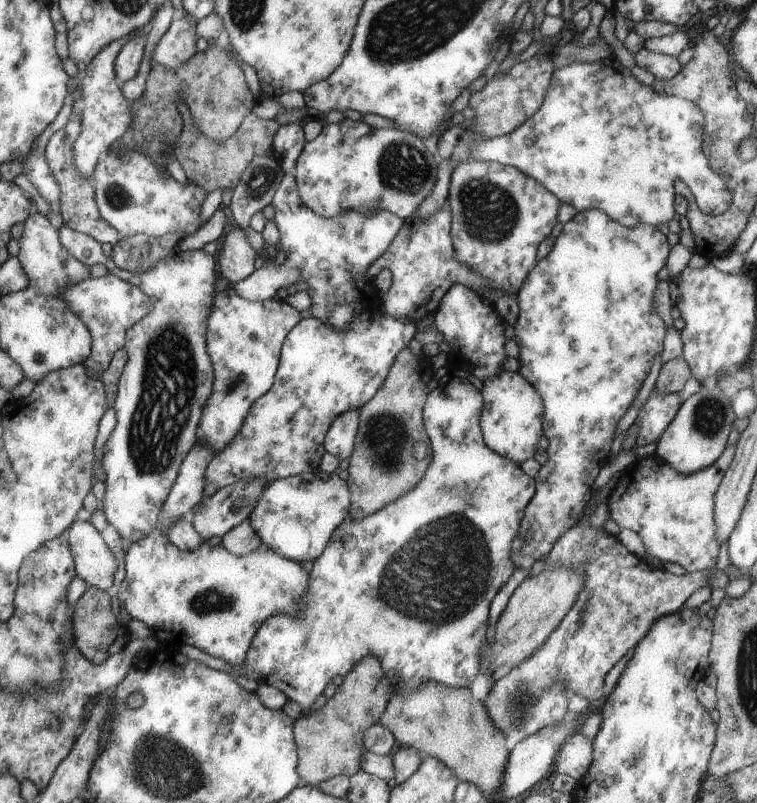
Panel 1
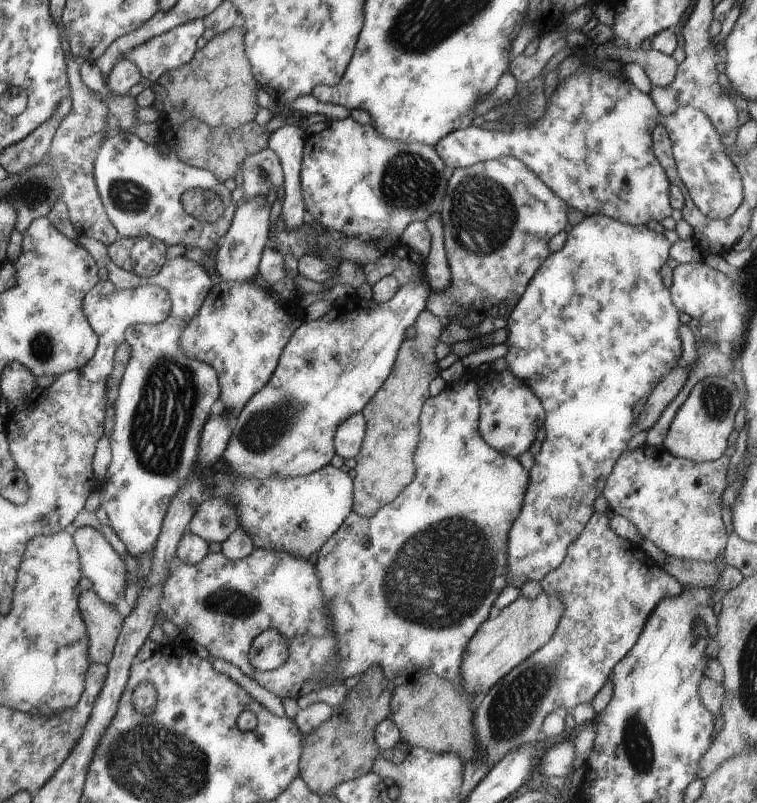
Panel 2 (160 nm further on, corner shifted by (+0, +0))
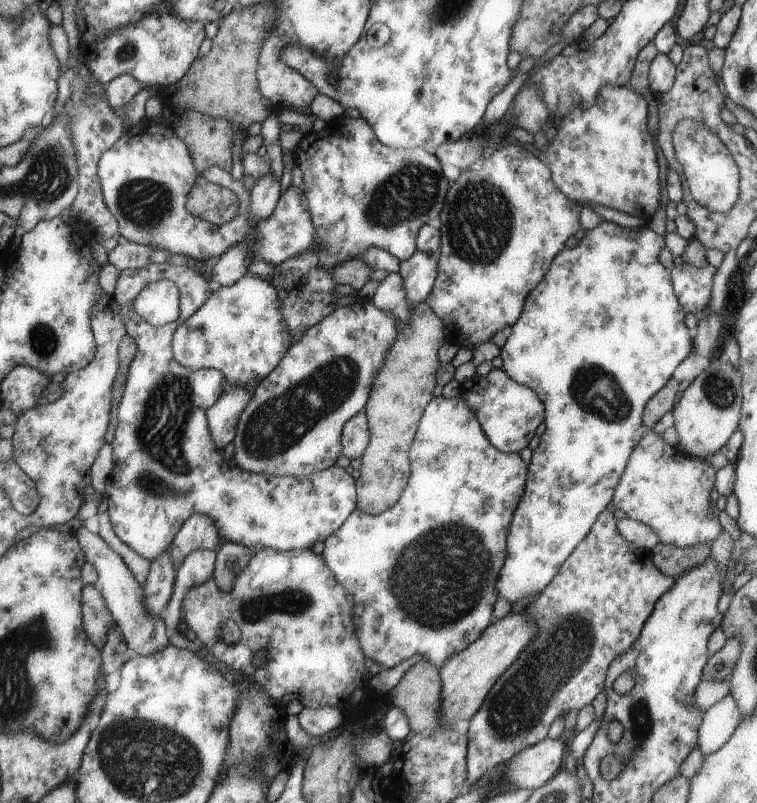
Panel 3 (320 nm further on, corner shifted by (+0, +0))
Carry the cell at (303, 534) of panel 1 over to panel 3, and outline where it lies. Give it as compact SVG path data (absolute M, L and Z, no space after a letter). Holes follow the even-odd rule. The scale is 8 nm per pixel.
M150 263L146 268L138 270L124 269L120 271L117 285L115 286L115 293L113 294L114 300L118 305L121 305L122 316L124 317L125 328L128 330L128 334L137 341L137 354L129 367L128 380L125 383L125 394L122 395L119 405L117 406L117 427L115 430L114 440L111 442L113 448L113 463L114 468L111 474L108 476L108 481L105 483L104 497L108 498L108 516L110 516L110 522L113 526L115 534L124 542L150 561L153 561L159 557L164 551L170 548L174 538L177 536L177 532L181 530L186 522L194 515L207 516L213 523L217 525L218 532L221 534L222 542L231 542L241 544L242 546L251 548L253 552L258 552L261 549L274 549L275 551L291 551L294 549L312 548L315 542L324 542L333 532L336 532L342 524L346 522L346 519L356 511L356 487L357 482L354 482L354 478L344 470L343 467L334 465L327 468L324 471L317 472L309 477L297 478L291 475L284 475L283 477L267 475L264 473L251 473L246 469L242 469L240 465L234 462L229 451L220 450L213 441L211 436L211 430L208 423L208 408L212 407L214 403L224 394L228 388L230 388L228 381L226 381L225 373L216 369L198 369L194 371L189 368L184 368L181 364L178 364L174 358L172 358L172 340L176 335L176 330L185 323L190 316L194 315L201 306L210 298L213 292L210 292L210 284L206 278L202 278L200 274L196 274L193 264L175 266L168 263ZM160 279L168 279L174 281L177 284L180 292L181 301L181 316L173 323L162 325L161 327L153 327L148 321L139 318L138 315L130 311L130 306L133 304L134 299L141 294L142 290L148 286L148 284L159 281Z

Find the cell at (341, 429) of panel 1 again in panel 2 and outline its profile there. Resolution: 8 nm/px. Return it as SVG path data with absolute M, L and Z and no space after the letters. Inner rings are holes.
M362 411L349 416L336 429L333 441L336 454L342 458L357 458L365 437L367 420Z

